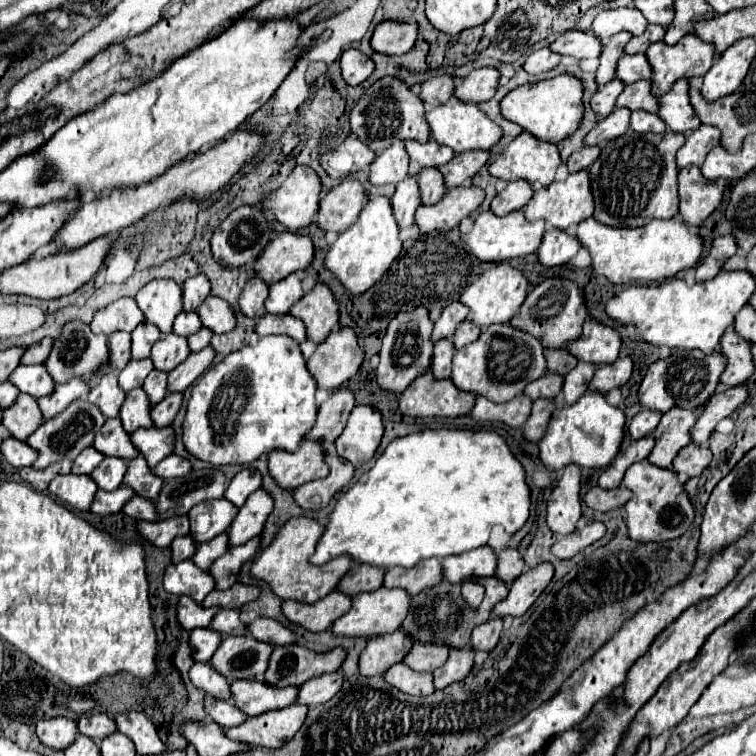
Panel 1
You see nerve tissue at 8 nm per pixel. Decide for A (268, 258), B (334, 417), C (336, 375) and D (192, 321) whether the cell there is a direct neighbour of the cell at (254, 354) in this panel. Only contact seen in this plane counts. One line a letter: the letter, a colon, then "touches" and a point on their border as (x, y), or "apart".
A: apart
B: touches (314, 422)
C: touches (312, 375)
D: apart

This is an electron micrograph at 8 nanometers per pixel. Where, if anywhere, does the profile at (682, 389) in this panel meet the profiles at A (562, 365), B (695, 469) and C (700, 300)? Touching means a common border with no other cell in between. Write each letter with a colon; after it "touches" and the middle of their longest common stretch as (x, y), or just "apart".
A: apart
B: apart
C: touches (695, 348)

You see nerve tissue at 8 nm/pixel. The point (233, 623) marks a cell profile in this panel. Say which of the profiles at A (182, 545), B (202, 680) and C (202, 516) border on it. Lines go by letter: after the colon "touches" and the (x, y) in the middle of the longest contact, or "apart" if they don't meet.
A: apart
B: apart
C: apart

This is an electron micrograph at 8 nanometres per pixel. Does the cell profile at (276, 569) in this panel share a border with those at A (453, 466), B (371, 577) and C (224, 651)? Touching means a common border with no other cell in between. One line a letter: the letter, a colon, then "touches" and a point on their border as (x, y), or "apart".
A: touches (332, 558)
B: touches (344, 574)
C: apart

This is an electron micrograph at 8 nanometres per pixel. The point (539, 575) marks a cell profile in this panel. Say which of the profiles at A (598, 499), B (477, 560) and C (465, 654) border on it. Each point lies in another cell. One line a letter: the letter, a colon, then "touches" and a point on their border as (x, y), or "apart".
A: apart
B: apart
C: apart

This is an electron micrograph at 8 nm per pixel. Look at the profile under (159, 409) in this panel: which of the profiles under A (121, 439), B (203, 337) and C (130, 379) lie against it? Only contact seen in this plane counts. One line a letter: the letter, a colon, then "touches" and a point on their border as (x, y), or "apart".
A: apart
B: apart
C: apart

